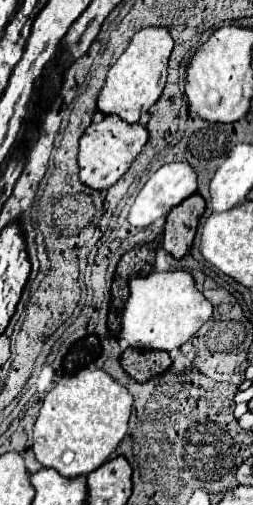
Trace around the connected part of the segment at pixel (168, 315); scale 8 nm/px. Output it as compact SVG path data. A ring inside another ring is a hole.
M183 270L153 272L145 278L133 278L129 284L129 298L121 316L119 346L125 350L121 354L121 368L137 382L145 382L171 366L169 350L185 344L209 318L213 306L195 288L193 276ZM145 348L145 350L137 350ZM165 350L165 352L161 352Z

